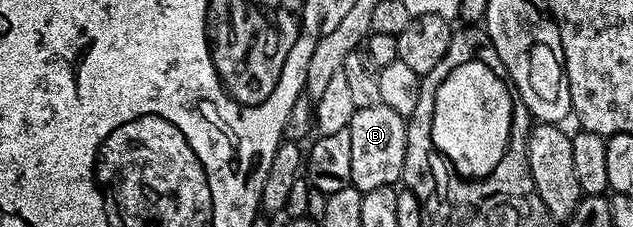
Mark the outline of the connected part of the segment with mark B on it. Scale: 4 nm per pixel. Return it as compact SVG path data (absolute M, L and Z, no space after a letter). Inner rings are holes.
M378 105L357 109L347 126L351 141L351 185L362 194L377 191L377 187L398 186L407 168L408 122L390 107Z

